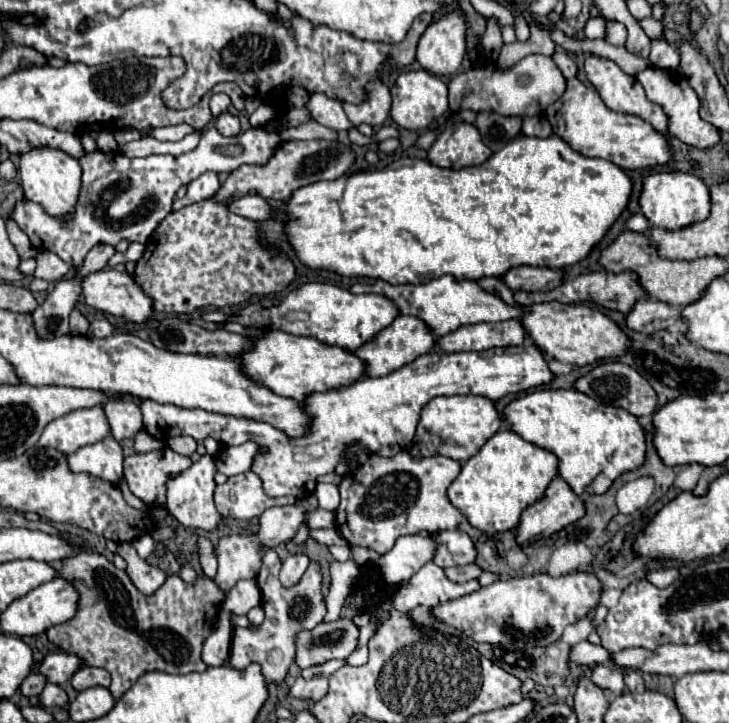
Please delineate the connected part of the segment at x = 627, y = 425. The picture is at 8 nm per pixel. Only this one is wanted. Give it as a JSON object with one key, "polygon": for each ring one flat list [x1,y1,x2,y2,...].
{"polygon":[[535,390,517,400,513,400,505,408,505,420,511,422,511,428,527,442,547,448,559,458,559,474,567,480,567,484,575,490,575,494,591,492,603,494,613,484,615,478,629,470,637,470,645,464,647,440,645,430,639,424,637,416,627,412,625,408,615,408,603,402,597,402,583,392,577,390]]}

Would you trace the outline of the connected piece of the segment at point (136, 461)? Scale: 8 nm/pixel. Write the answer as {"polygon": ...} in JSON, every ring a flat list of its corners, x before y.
{"polygon":[[171,448,149,454,133,454,123,462,123,474,129,490,151,508,163,508,167,502,167,482,191,466,191,458,175,454]]}

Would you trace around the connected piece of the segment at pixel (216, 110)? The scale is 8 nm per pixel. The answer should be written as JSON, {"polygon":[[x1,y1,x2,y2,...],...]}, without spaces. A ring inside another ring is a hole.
{"polygon":[[213,94,211,102,209,102,209,110,213,114,213,118,217,118,219,114,227,112,231,106,231,98,227,94]]}

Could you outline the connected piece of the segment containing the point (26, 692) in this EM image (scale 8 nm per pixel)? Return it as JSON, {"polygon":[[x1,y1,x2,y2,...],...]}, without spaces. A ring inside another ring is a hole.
{"polygon":[[31,672,21,684,21,692,23,692,23,696,31,698,35,694,41,694,45,686,47,686,47,678,43,674,39,674,39,672]]}

